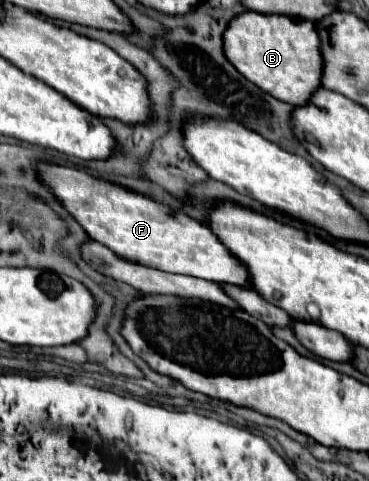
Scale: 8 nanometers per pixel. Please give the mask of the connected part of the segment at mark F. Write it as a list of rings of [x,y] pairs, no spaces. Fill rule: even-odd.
[[[40,164],[38,172],[42,182],[62,200],[64,208],[80,222],[88,236],[108,246],[122,258],[144,262],[144,266],[156,266],[158,270],[172,274],[186,274],[208,282],[252,288],[246,266],[232,256],[232,252],[208,226],[200,224],[188,214],[180,210],[174,212],[156,200],[94,178],[78,168]]]

